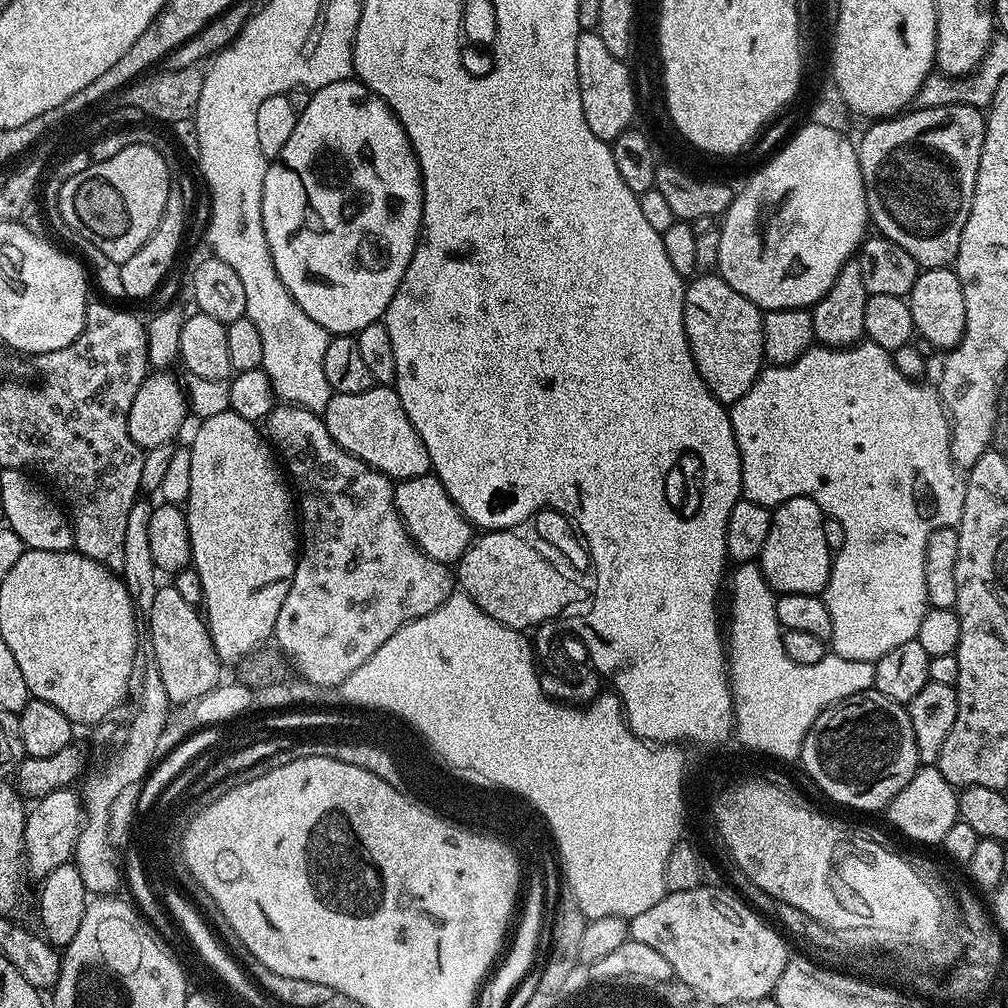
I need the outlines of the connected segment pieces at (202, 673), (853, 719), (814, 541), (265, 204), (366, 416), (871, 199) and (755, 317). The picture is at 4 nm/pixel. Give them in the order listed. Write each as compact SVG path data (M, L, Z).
M160 586L154 594L154 603L146 609L146 616L148 636L152 639L151 659L158 674L162 674L162 683L165 684L166 694L173 705L179 706L197 700L221 683L222 661L214 650L207 623L197 605L186 602L186 598L178 594L175 586Z
M875 690L859 692L818 714L806 734L798 760L804 763L809 778L834 803L860 812L887 809L898 790L922 766L907 707Z
M792 496L786 502L776 505L772 512L770 534L766 534L766 546L758 561L773 592L777 594L810 594L811 596L820 596L823 593L832 573L834 559L834 553L826 546L823 529L825 519L824 511L818 506L818 502L814 502L808 496Z
M353 78L342 82L330 82L330 86L322 86L311 93L305 108L299 109L294 126L294 134L290 134L286 146L282 146L279 157L269 163L266 178L262 186L262 226L266 230L266 242L270 246L270 254L274 262L274 270L278 278L282 278L282 286L290 290L294 302L318 322L329 334L355 334L366 326L377 323L390 306L390 298L398 290L406 270L410 266L410 258L416 249L416 239L420 236L420 219L422 218L422 178L420 167L410 146L410 138L398 118L390 110L390 106L381 96L374 94L365 84Z
M373 386L370 390L362 390L362 394L337 392L326 402L322 415L330 438L334 438L342 450L377 468L389 480L399 482L432 472L430 454L422 438L418 438L418 430L414 430L410 418L406 418L395 387Z
M946 105L934 106L932 109L908 110L903 114L897 114L891 118L880 118L864 132L864 137L858 140L860 154L860 169L862 170L862 182L866 190L866 202L868 214L875 231L884 236L890 242L902 246L910 254L910 258L916 260L921 269L947 268L953 263L958 254L958 246L962 242L962 230L966 226L966 218L970 214L970 206L974 198L974 182L978 178L978 158L982 158L982 142L984 141L985 113L973 105Z
M700 274L689 279L684 290L684 329L696 369L706 386L718 397L721 404L735 404L738 398L742 398L742 394L746 394L746 390L750 390L765 363L764 317L761 309L742 298L742 294L738 294L738 290L734 290L719 274Z

